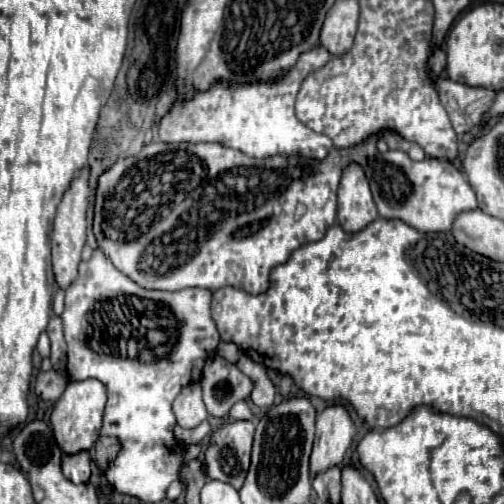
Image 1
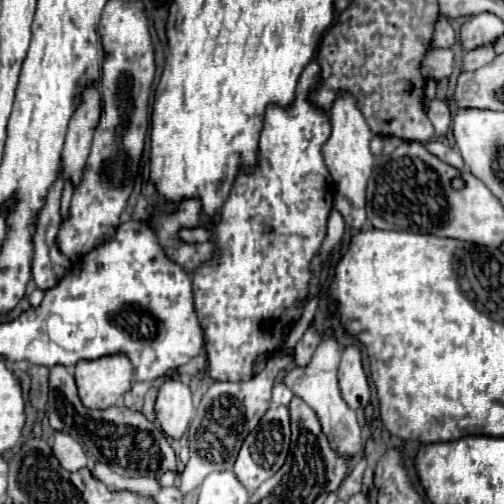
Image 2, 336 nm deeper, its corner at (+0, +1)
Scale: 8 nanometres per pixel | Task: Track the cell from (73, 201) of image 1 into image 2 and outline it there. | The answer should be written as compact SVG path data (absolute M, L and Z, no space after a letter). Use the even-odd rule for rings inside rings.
M95 86L83 92L83 100L69 120L67 138L63 146L63 180L71 180L73 186L81 184L85 162L89 158L93 130L97 128L101 114L101 96Z

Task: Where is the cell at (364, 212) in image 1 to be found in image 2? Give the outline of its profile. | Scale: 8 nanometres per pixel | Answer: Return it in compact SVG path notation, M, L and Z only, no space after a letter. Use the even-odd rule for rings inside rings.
M349 94L337 98L337 102L331 108L331 136L329 136L329 142L325 142L325 146L323 146L323 154L325 154L325 164L333 176L333 182L337 184L333 208L337 212L341 212L345 224L353 230L361 230L367 220L365 188L367 188L367 180L373 172L373 154L369 150L371 136L373 134L365 122L363 114L359 112L355 98Z

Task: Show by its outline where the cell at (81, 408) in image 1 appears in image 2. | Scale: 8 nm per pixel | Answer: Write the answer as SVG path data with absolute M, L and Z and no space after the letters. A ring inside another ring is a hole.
M121 354L79 362L75 366L75 382L85 408L105 410L123 402L123 394L133 384L133 366Z

